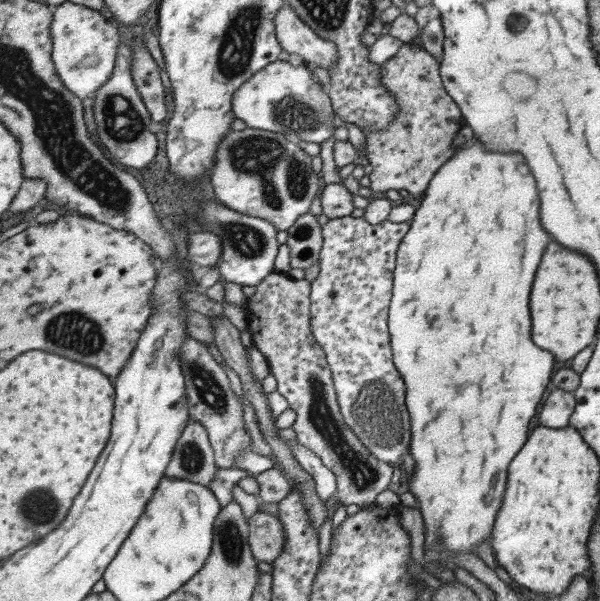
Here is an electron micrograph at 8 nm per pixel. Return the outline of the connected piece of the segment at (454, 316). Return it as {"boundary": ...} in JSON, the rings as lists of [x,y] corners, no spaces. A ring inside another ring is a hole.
{"boundary":[[[474,136],[474,142],[468,146],[463,144],[454,152],[454,156],[448,162],[440,165],[440,168],[432,175],[424,189],[420,205],[414,211],[410,220],[409,230],[404,234],[395,252],[395,267],[391,286],[391,297],[387,310],[387,331],[394,369],[400,374],[405,384],[404,398],[405,407],[409,419],[409,452],[415,465],[414,473],[408,482],[408,492],[416,499],[416,508],[419,509],[425,528],[424,537],[424,560],[428,560],[437,567],[446,567],[453,571],[458,568],[451,560],[442,559],[435,550],[448,550],[450,552],[475,551],[478,543],[488,543],[494,524],[496,510],[500,506],[500,498],[504,492],[506,482],[506,466],[516,456],[520,446],[527,439],[526,430],[530,418],[536,414],[536,408],[542,400],[544,388],[552,376],[552,354],[536,348],[530,342],[530,312],[528,312],[528,294],[530,284],[534,278],[534,272],[538,268],[540,256],[550,240],[550,236],[540,228],[538,220],[538,194],[534,188],[532,174],[528,172],[524,158],[520,154],[498,154],[488,152],[482,148],[480,140]],[[438,536],[442,541],[440,546],[431,547],[432,542],[437,541]]]}

